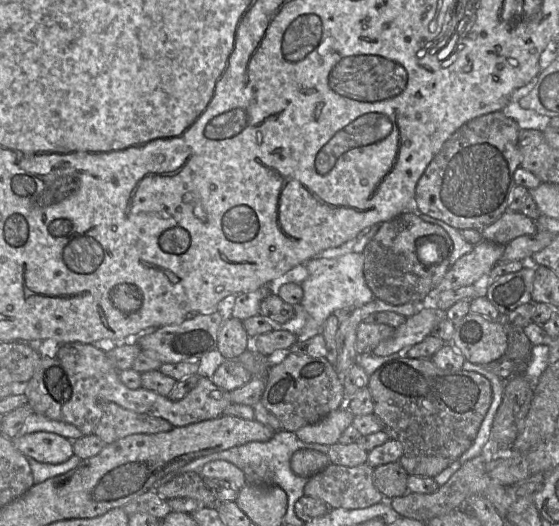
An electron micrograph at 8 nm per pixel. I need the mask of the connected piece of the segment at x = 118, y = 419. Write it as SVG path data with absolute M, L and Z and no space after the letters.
M109 402L103 405L103 414L94 435L110 444L129 435L168 432L173 427L162 418L136 413Z

